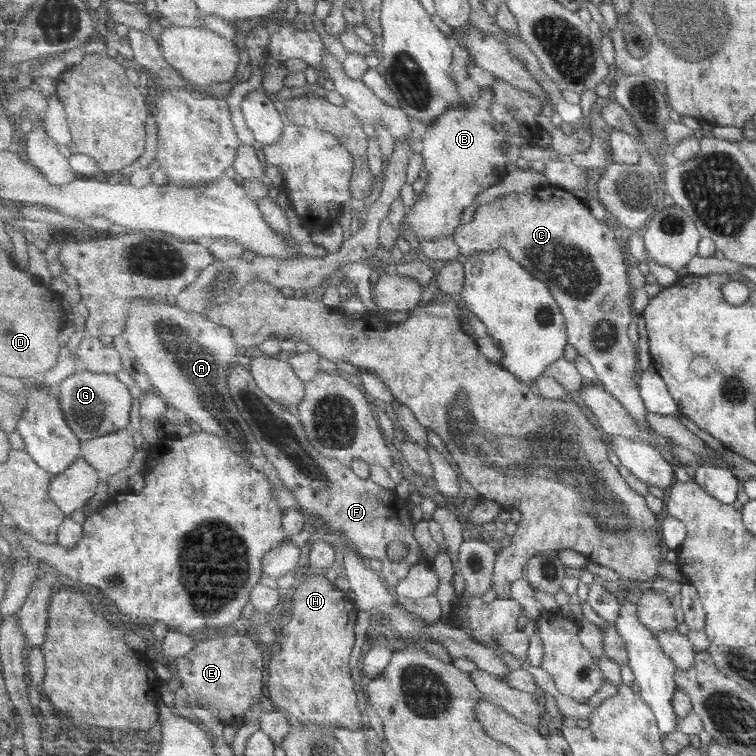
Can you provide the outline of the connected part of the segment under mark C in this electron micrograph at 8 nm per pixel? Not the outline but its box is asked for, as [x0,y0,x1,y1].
[452,184,650,429]

